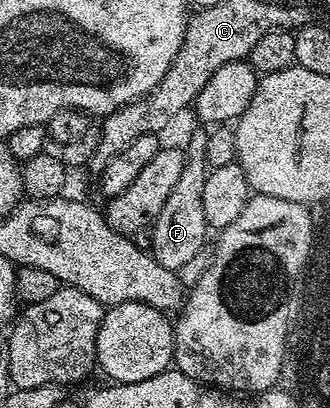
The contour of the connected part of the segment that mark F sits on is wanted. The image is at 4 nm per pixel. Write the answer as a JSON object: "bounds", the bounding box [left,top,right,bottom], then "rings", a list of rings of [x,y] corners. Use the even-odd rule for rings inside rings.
{"bounds":[151,131,210,270],"rings":[[[204,131],[197,132],[189,140],[189,145],[184,145],[185,165],[183,166],[183,174],[179,174],[179,182],[175,182],[174,189],[171,190],[170,197],[167,202],[163,202],[163,210],[159,210],[159,214],[153,219],[151,225],[151,233],[153,232],[153,248],[151,247],[151,255],[159,261],[163,266],[174,270],[182,270],[201,252],[201,247],[205,244],[205,232],[210,231],[209,224],[203,218],[203,182],[207,165],[205,163],[205,155],[207,154],[207,135]]]}

